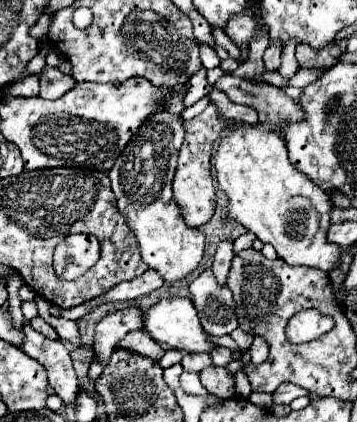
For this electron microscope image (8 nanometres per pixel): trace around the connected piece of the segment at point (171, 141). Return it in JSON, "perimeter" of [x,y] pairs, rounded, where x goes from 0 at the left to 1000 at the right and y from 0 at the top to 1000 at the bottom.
{"perimeter":[[[440,265],[417,284],[406,284],[406,294],[395,294],[384,318],[350,346],[350,360],[339,360],[339,370],[305,403],[328,493],[384,564],[395,611],[417,635],[451,649],[462,673],[490,673],[535,649],[557,630],[574,588],[569,555],[557,545],[535,545],[507,521],[507,502],[485,479],[479,431],[507,332],[513,294],[501,275]]]}

